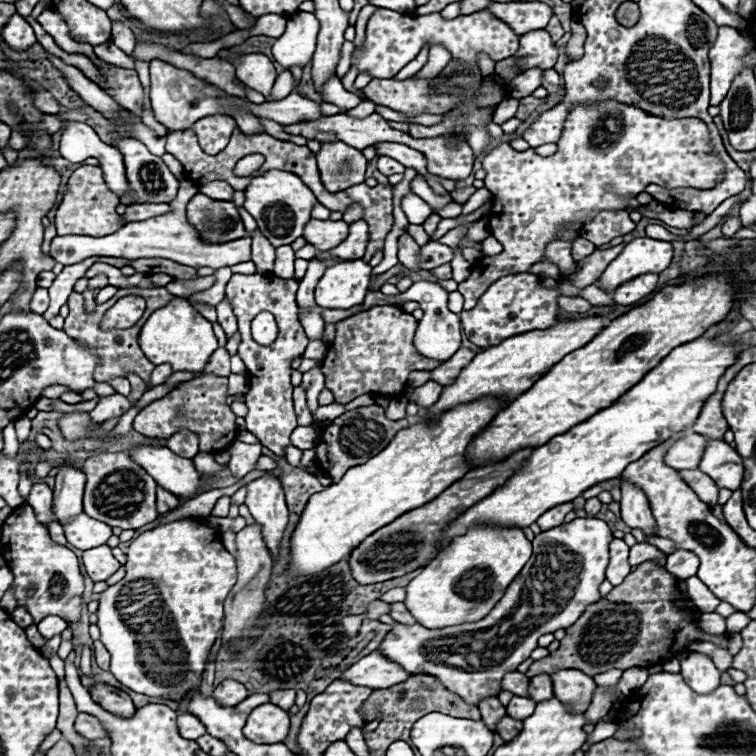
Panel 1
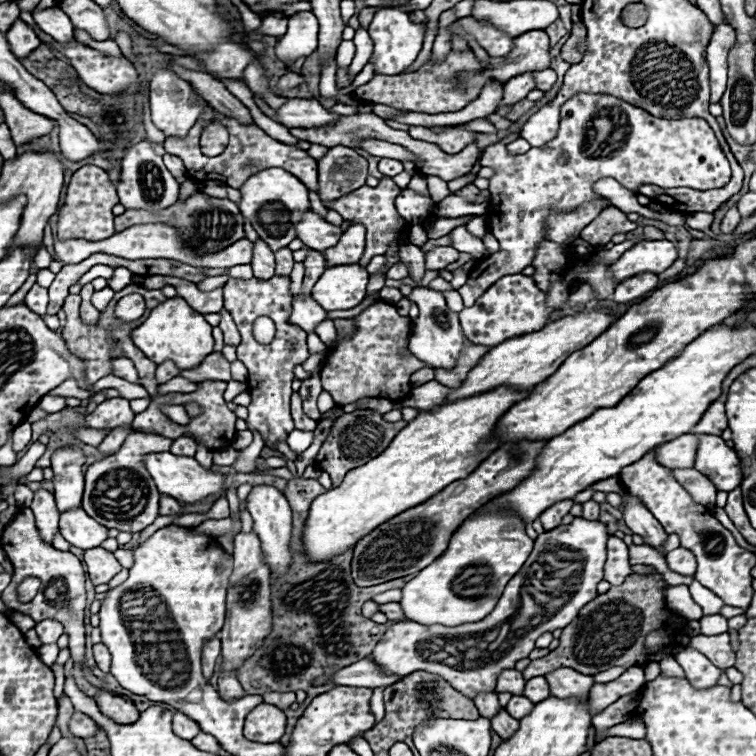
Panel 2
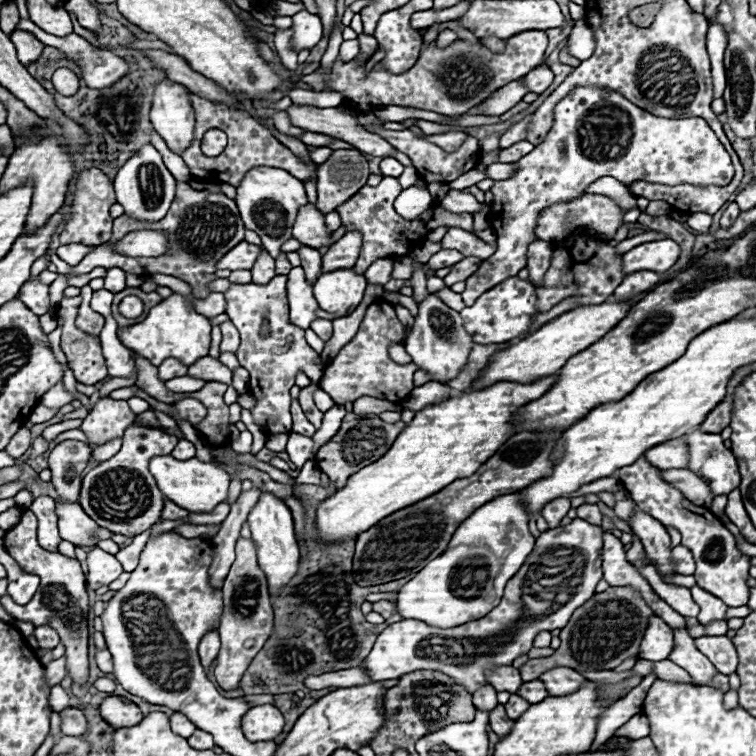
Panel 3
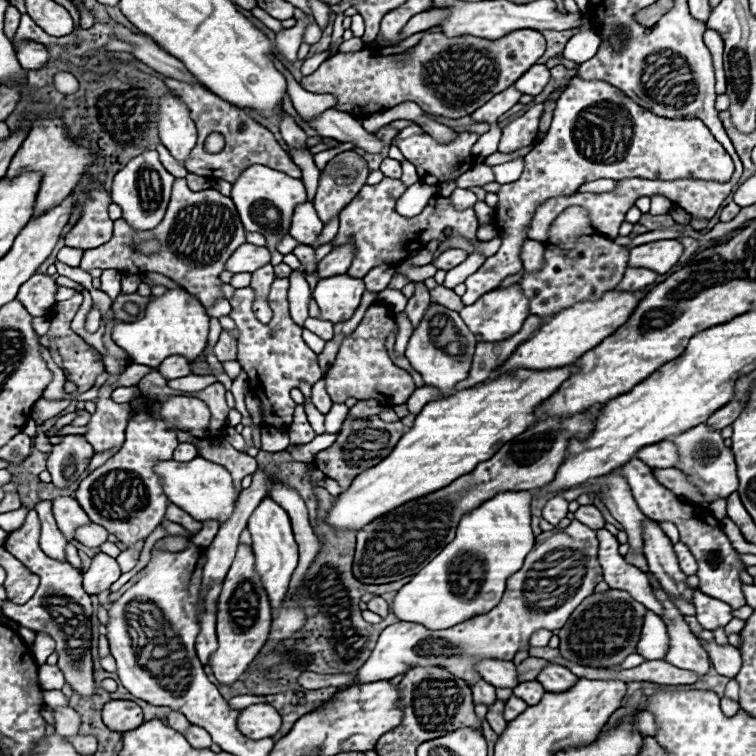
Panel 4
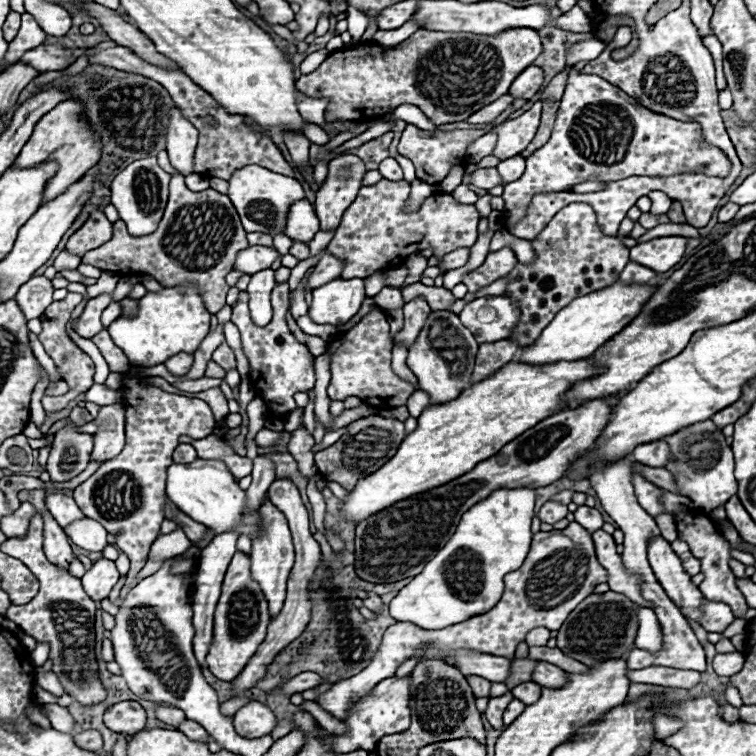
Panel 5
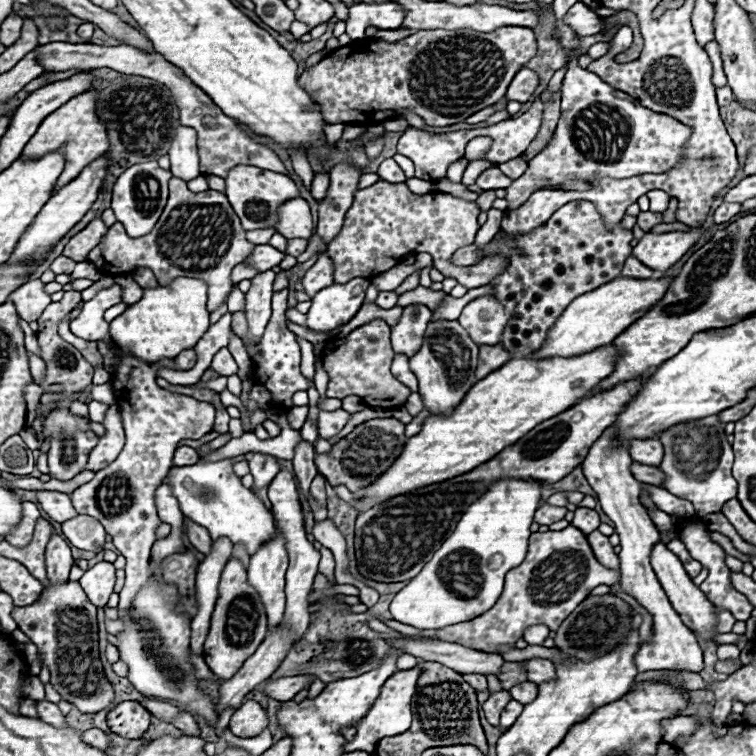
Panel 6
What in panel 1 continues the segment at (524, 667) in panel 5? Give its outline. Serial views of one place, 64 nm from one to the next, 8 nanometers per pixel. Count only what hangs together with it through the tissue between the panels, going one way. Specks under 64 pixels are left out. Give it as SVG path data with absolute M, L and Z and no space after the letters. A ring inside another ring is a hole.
M648 560L638 564L626 580L614 588L606 598L598 604L586 608L586 612L574 622L574 626L566 628L566 636L562 638L562 648L548 654L542 660L536 660L526 676L536 674L554 674L558 670L582 670L588 676L602 674L606 670L628 670L634 666L648 668L654 664L662 664L670 658L676 658L684 652L692 642L712 642L716 646L728 646L730 634L708 634L698 626L698 618L694 612L680 606L676 598L678 578L674 578L664 566Z

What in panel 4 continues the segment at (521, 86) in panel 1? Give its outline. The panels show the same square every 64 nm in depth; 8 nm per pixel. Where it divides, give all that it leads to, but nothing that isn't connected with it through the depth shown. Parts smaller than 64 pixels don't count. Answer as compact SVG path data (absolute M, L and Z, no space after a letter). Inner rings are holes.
M512 84L512 86L508 86L506 90L494 94L494 96L492 96L484 106L480 106L476 112L472 112L472 118L474 118L476 122L496 124L496 120L498 120L504 112L508 112L514 104L518 104L520 96L522 96L522 92L518 92L518 90L514 88L514 84Z

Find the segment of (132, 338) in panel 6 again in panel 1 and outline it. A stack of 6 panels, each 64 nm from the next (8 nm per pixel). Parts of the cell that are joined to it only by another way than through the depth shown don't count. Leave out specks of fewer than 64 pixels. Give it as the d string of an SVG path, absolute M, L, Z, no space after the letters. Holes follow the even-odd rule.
M176 298L166 304L166 308L158 308L158 312L146 320L140 332L140 346L146 358L156 366L170 364L174 372L202 372L212 352L218 348L218 340L212 332L212 322L196 312L188 300Z

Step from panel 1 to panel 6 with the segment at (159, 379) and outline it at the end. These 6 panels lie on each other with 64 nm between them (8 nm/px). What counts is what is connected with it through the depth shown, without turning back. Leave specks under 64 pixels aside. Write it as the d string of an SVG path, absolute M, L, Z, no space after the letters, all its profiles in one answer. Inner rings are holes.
M194 350L180 352L180 354L174 358L174 368L176 368L176 370L190 370L194 364L196 364L196 352L194 352Z

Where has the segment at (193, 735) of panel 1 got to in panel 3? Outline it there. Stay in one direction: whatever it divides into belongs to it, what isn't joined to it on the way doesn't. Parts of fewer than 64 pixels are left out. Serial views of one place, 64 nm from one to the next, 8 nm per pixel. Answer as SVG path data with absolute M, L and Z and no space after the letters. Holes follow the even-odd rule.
M174 712L174 714L170 716L170 724L172 724L172 732L178 734L178 736L182 736L182 738L192 736L194 730L196 730L196 726L194 726L186 716L182 716L180 712Z

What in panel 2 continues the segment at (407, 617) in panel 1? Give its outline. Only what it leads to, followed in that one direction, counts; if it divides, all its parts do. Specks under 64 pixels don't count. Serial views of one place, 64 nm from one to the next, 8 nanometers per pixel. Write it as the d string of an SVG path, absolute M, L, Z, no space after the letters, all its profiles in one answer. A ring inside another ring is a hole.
M388 602L388 604L380 604L380 610L390 618L390 620L394 620L394 622L404 622L404 620L408 620L406 616L404 616L404 612L402 612L402 606L400 606L400 602Z

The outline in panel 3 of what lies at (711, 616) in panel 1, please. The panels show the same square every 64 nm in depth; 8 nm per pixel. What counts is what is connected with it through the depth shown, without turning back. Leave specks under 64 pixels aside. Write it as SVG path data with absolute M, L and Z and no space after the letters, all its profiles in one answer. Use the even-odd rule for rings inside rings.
M714 620L714 622L706 624L704 630L706 630L706 634L710 634L710 636L724 636L724 634L728 632L728 626L726 626L726 620Z

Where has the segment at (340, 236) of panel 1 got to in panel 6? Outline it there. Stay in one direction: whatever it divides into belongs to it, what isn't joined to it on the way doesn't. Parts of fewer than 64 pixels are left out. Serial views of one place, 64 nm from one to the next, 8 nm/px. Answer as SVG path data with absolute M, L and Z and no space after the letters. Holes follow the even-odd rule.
M304 198L290 200L290 204L282 204L278 228L282 236L286 238L310 238L314 232L314 220L310 206Z

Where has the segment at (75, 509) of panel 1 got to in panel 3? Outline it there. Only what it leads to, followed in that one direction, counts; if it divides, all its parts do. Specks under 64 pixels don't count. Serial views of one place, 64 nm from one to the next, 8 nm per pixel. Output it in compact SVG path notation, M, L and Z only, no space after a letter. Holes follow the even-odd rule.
M64 440L50 452L48 468L52 470L52 484L58 492L58 502L78 502L82 488L82 472L90 460L90 454L92 448L86 442L78 440Z

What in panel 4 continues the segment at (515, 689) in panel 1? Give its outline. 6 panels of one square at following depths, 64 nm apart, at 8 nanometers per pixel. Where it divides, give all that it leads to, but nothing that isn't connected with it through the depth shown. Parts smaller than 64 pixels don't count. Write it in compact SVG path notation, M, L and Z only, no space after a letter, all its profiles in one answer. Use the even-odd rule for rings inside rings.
M482 660L478 666L478 672L488 684L494 684L496 688L516 688L518 686L518 674L516 666L512 662L500 662L500 660Z

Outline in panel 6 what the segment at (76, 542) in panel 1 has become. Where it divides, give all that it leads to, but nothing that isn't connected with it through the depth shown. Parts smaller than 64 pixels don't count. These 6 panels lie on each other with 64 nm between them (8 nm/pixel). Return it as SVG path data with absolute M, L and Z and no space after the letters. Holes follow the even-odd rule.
M40 490L38 492L38 502L42 504L44 512L58 524L64 524L66 520L72 520L78 516L78 512L72 506L72 500L68 494L62 492L48 492Z

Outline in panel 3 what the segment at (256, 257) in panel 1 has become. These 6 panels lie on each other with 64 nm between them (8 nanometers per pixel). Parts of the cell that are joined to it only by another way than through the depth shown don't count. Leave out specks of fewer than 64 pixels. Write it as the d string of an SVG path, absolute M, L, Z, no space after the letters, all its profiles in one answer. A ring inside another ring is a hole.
M262 250L258 260L252 266L252 282L268 284L274 276L276 276L276 272L274 272L274 258L266 250Z

